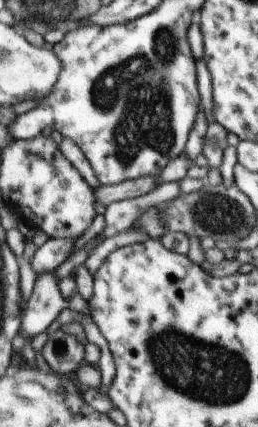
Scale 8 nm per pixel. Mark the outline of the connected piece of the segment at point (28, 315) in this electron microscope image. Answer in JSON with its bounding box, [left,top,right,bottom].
[19,270,68,346]

